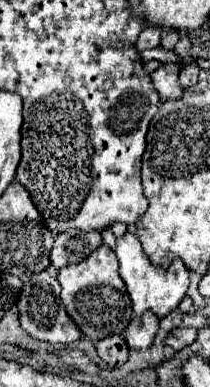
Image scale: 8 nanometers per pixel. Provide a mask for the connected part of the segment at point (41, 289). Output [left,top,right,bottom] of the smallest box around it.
[16,271,82,343]

